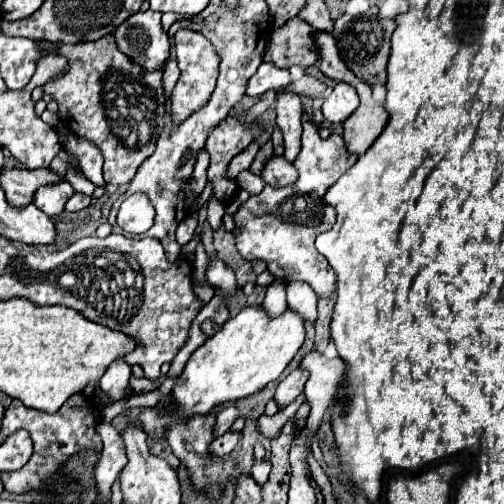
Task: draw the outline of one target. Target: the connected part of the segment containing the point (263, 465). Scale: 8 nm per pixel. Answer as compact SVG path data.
M261 461L261 463L253 463L253 473L251 477L257 481L257 485L265 485L269 479L269 471L271 471L271 463L269 461Z

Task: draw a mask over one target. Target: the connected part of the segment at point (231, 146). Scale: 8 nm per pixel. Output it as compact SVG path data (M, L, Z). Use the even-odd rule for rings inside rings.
M229 115L227 119L223 119L209 135L207 143L205 143L205 151L211 157L207 175L213 181L213 195L217 195L217 199L225 201L231 195L235 195L237 191L237 183L235 181L227 181L223 177L229 161L241 153L243 149L247 149L247 145L251 141L255 141L255 137L259 135L261 129L245 127L241 119Z

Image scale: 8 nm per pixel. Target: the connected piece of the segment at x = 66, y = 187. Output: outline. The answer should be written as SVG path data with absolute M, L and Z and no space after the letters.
M67 181L49 183L49 185L39 187L33 193L33 205L39 207L49 217L55 217L55 215L59 215L63 211L63 205L71 195L73 195L73 189L71 189L71 185Z

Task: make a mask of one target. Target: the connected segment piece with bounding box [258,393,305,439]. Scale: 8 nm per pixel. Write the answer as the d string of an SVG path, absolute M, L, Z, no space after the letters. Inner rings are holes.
M301 393L301 395L282 412L273 416L267 416L265 414L260 416L258 419L258 432L269 439L275 438L280 433L284 424L296 414L304 401L305 395Z

